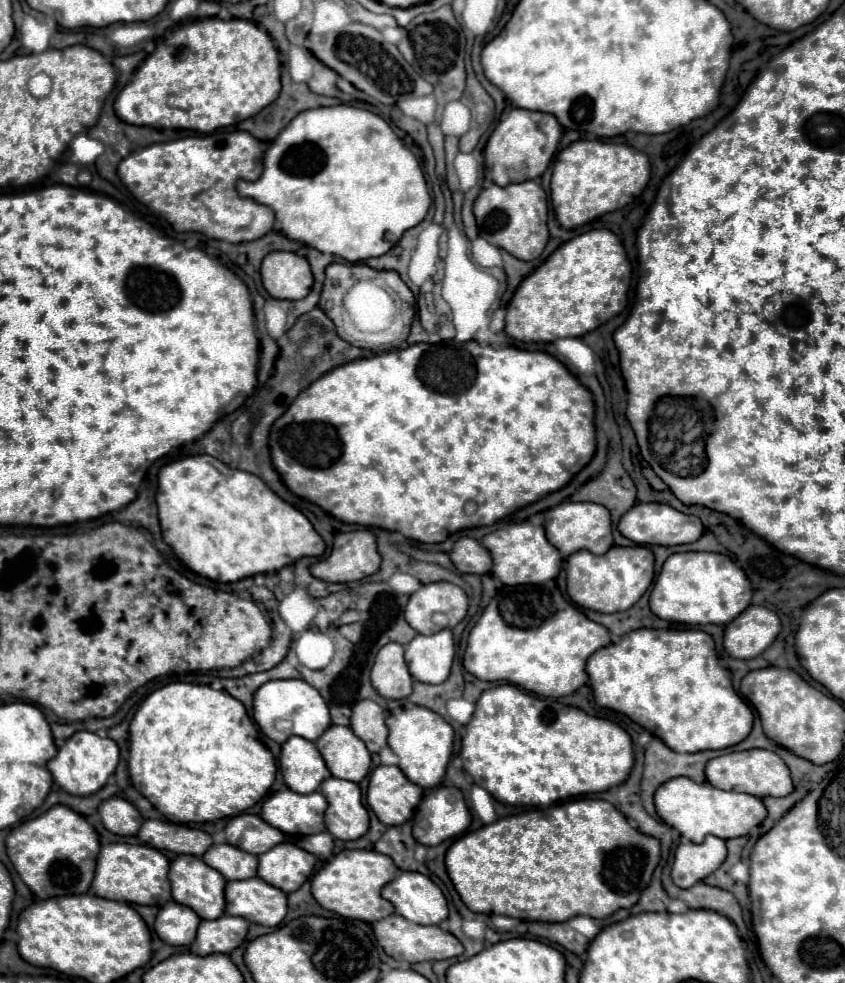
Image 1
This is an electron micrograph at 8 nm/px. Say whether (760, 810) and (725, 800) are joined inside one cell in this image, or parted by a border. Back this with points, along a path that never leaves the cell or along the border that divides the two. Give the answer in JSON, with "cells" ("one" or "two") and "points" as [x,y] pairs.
{"cells":"one","points":[[756,805]]}

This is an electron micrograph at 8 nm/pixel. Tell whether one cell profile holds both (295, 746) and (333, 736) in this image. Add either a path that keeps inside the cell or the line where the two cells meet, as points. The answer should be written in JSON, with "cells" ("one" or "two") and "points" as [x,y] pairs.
{"cells":"two","points":[[314,742],[314,745],[316,745],[316,749],[319,749],[320,755],[324,758],[325,764],[328,766],[331,776]]}

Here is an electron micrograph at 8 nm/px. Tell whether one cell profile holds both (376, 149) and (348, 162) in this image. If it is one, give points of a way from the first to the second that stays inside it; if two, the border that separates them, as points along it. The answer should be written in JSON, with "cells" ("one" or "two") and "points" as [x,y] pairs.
{"cells":"one","points":[[360,147]]}

